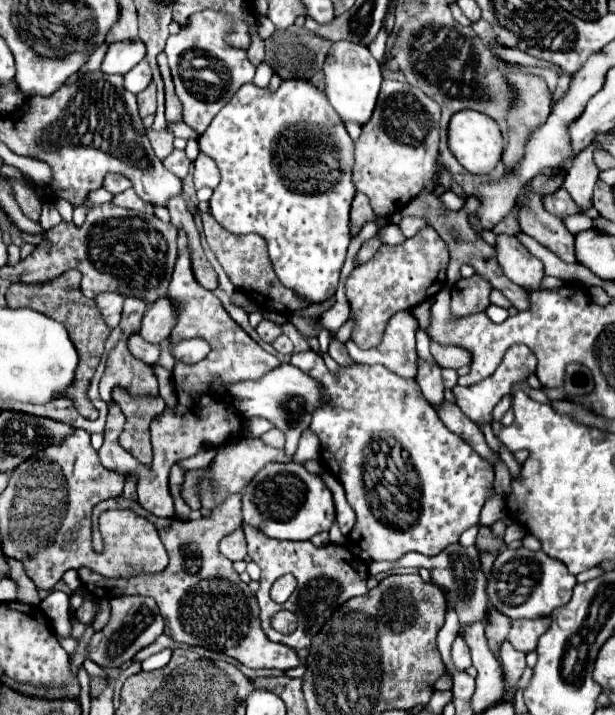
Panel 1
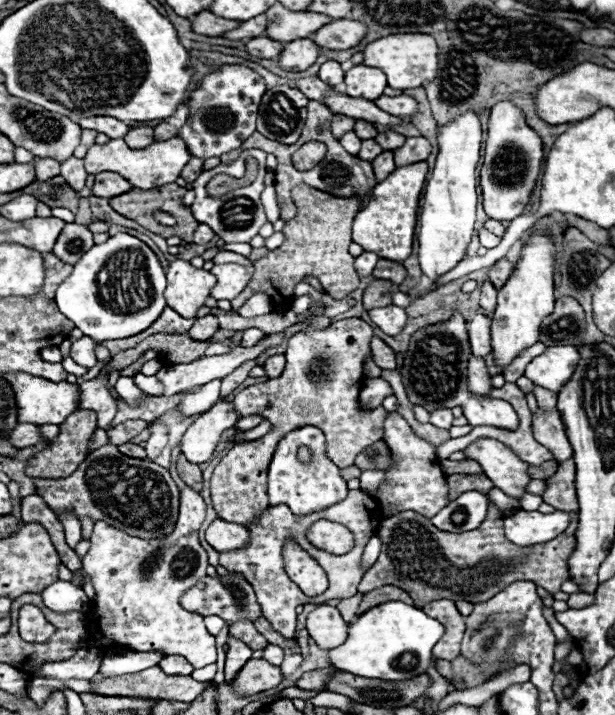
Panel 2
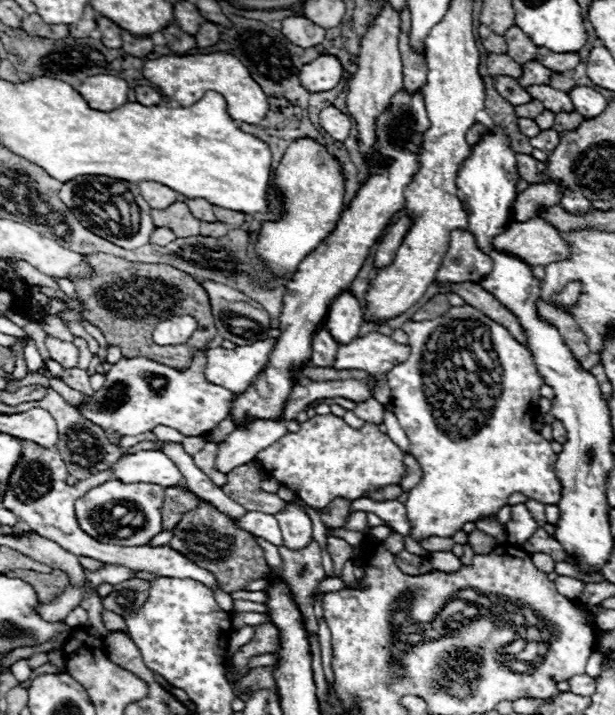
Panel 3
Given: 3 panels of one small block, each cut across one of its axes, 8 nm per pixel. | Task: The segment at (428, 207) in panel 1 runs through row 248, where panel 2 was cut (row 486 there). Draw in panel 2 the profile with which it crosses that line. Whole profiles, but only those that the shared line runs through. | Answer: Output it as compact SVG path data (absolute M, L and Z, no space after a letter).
M452 474L448 476L448 486L450 486L450 494L448 494L450 500L454 500L456 496L468 490L478 490L488 494L494 488L494 484L484 474Z

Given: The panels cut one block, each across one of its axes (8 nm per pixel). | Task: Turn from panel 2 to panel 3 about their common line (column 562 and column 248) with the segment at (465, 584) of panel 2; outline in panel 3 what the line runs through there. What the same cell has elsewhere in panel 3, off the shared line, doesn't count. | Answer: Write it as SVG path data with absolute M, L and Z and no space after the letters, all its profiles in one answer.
M200 502L194 510L182 516L182 520L174 526L170 546L208 572L214 572L218 586L224 592L242 590L248 582L262 578L270 570L264 558L264 550L256 544L256 540L248 532L236 528L226 514L208 502Z

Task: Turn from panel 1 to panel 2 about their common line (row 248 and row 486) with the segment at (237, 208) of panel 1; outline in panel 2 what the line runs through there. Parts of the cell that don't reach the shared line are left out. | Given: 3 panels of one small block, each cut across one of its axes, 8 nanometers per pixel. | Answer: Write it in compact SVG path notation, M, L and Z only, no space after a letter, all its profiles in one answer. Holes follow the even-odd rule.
M304 426L304 428L292 430L288 436L280 440L268 470L268 496L270 496L270 506L286 504L296 516L330 508L336 502L344 500L344 496L348 496L348 486L340 478L340 468L326 458L322 430L318 430L316 426ZM300 446L310 448L310 454L312 454L310 462L298 460Z

